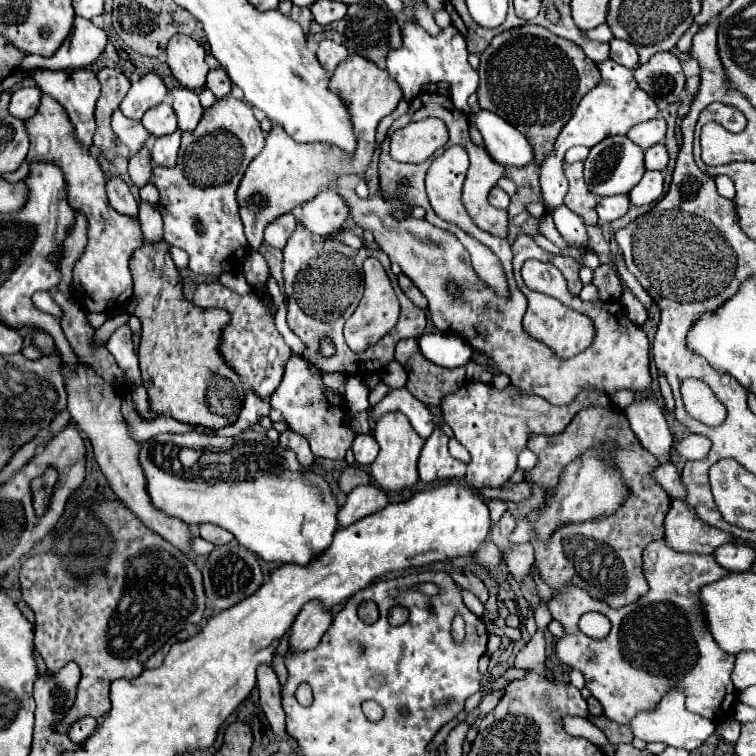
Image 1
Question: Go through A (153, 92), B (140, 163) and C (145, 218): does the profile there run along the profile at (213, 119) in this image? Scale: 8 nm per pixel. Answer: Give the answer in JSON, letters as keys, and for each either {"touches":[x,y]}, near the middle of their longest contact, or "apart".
{"A":"apart","B":{"touches":[151,173]},"C":{"touches":[162,222]}}

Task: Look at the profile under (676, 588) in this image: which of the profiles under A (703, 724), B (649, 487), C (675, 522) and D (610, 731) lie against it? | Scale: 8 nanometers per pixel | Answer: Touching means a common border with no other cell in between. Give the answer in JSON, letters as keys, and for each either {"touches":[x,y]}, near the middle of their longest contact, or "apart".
{"A":{"touches":[684,705]},"B":{"touches":[603,599]},"C":{"touches":[683,551]},"D":{"touches":[614,720]}}

